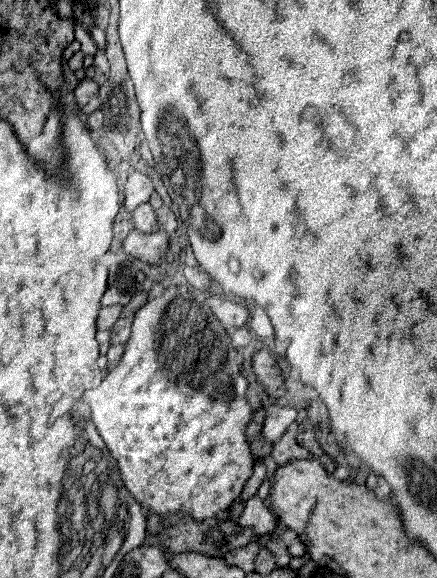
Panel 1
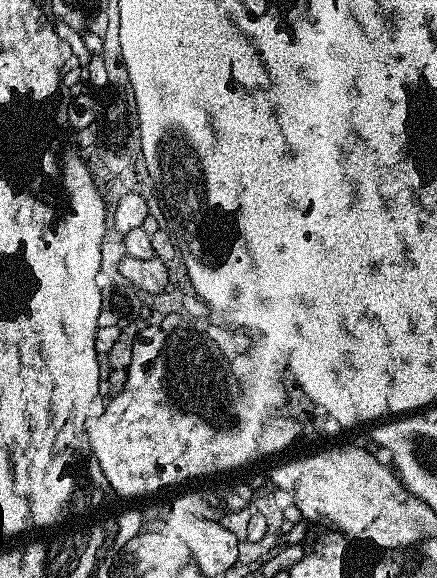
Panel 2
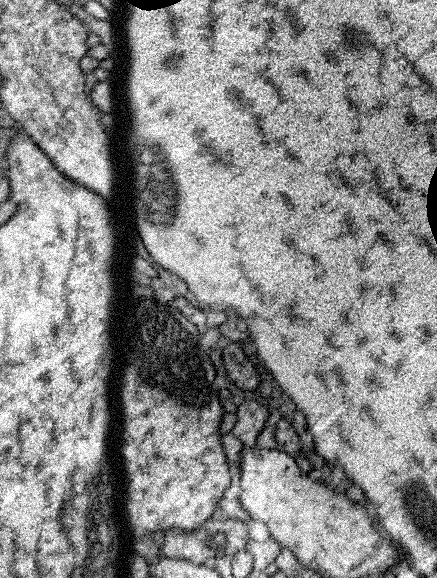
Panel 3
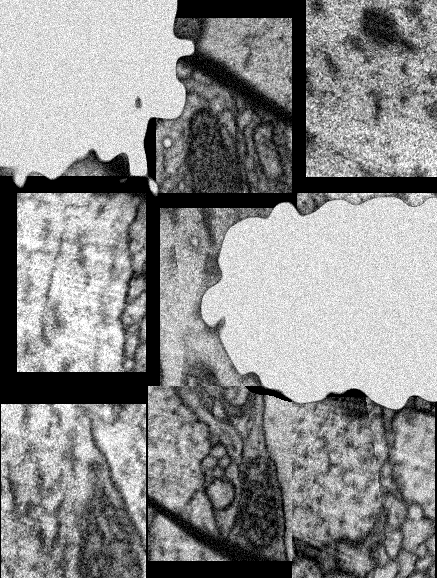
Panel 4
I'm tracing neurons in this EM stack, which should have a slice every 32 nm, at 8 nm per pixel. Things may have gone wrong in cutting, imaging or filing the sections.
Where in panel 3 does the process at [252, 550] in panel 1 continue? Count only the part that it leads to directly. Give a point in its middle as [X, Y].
[224, 564]

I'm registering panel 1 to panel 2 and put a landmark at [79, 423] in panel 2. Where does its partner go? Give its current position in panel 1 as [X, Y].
[79, 393]

